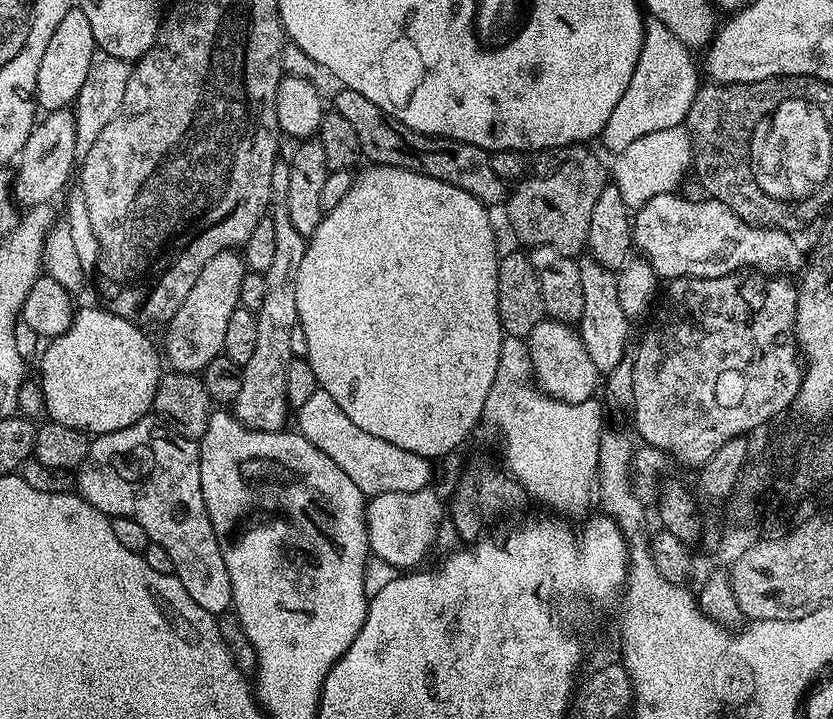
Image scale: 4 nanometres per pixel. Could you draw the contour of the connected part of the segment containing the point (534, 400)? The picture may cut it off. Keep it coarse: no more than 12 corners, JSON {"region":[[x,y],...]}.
{"region":[[505,335],[483,414],[532,497],[580,514],[595,499],[599,399],[526,388],[523,337]]}

